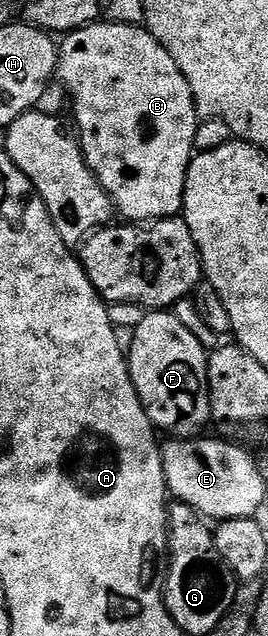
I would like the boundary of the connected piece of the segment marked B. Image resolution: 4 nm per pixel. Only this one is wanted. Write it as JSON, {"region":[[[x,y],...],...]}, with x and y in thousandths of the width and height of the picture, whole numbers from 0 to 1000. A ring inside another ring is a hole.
{"region":[[[392,31],[347,35],[340,41],[299,44],[284,50],[243,55],[228,61],[216,75],[213,121],[231,123],[239,134],[261,140],[261,154],[276,159],[276,186],[291,190],[287,215],[306,226],[306,244],[328,258],[336,269],[366,278],[366,288],[403,302],[410,313],[425,316],[425,329],[444,338],[459,336],[466,347],[485,352],[556,352],[590,347],[593,343],[642,343],[679,336],[679,316],[694,300],[694,278],[709,252],[724,247],[724,215],[743,195],[739,171],[716,151],[716,138],[701,138],[701,126],[687,126],[687,113],[657,107],[657,94],[627,88],[616,75],[560,55],[556,47],[530,41],[466,41],[463,38],[418,38]]]}

